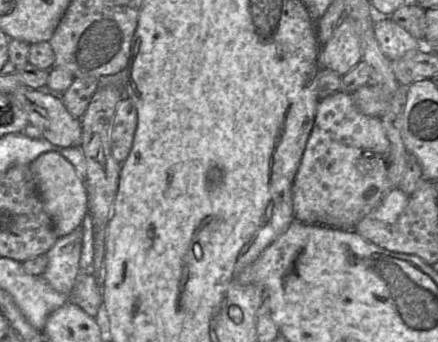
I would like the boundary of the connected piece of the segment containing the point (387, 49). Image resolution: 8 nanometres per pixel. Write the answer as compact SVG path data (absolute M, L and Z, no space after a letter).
M384 17L374 23L374 33L379 46L391 61L418 49L421 42L390 17Z

